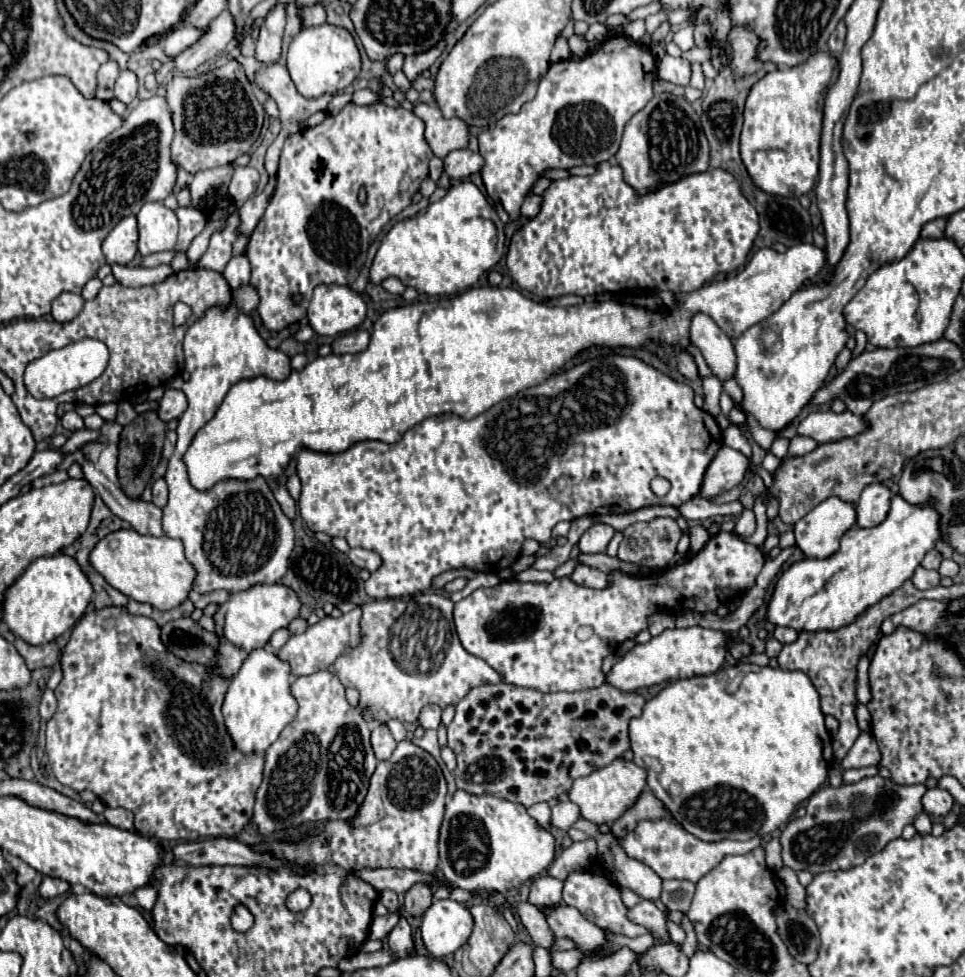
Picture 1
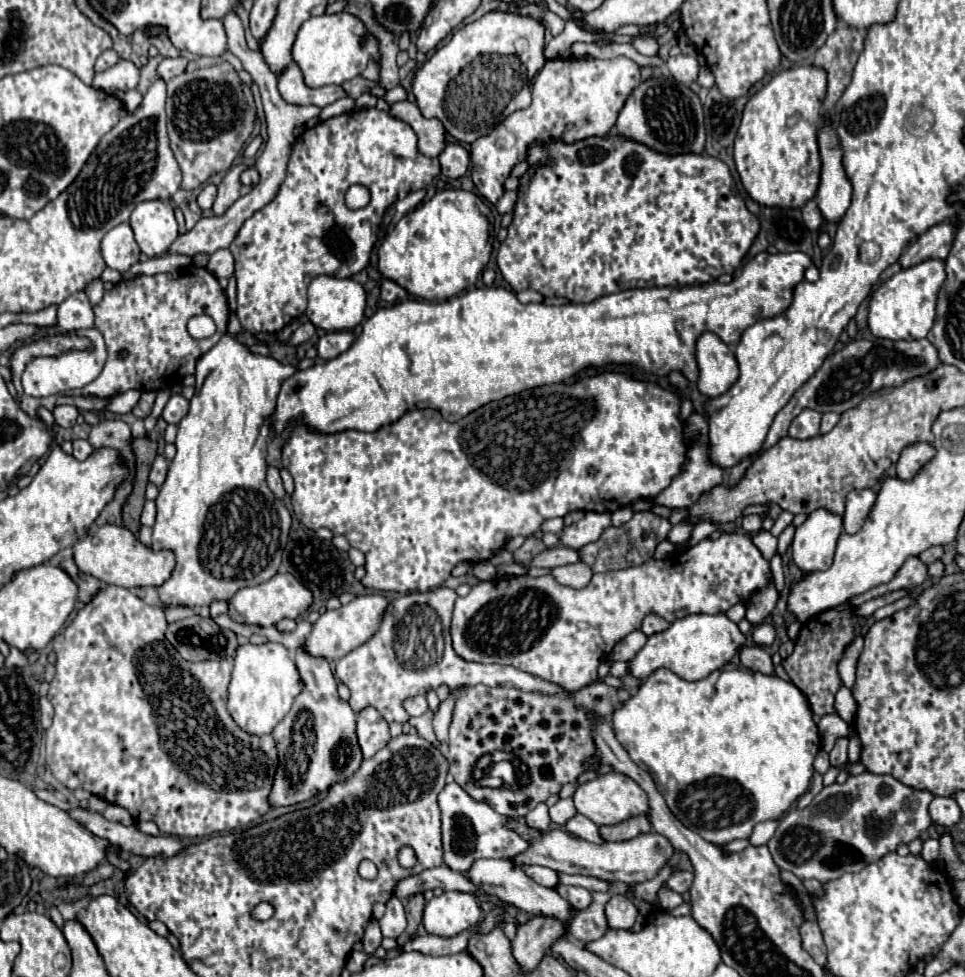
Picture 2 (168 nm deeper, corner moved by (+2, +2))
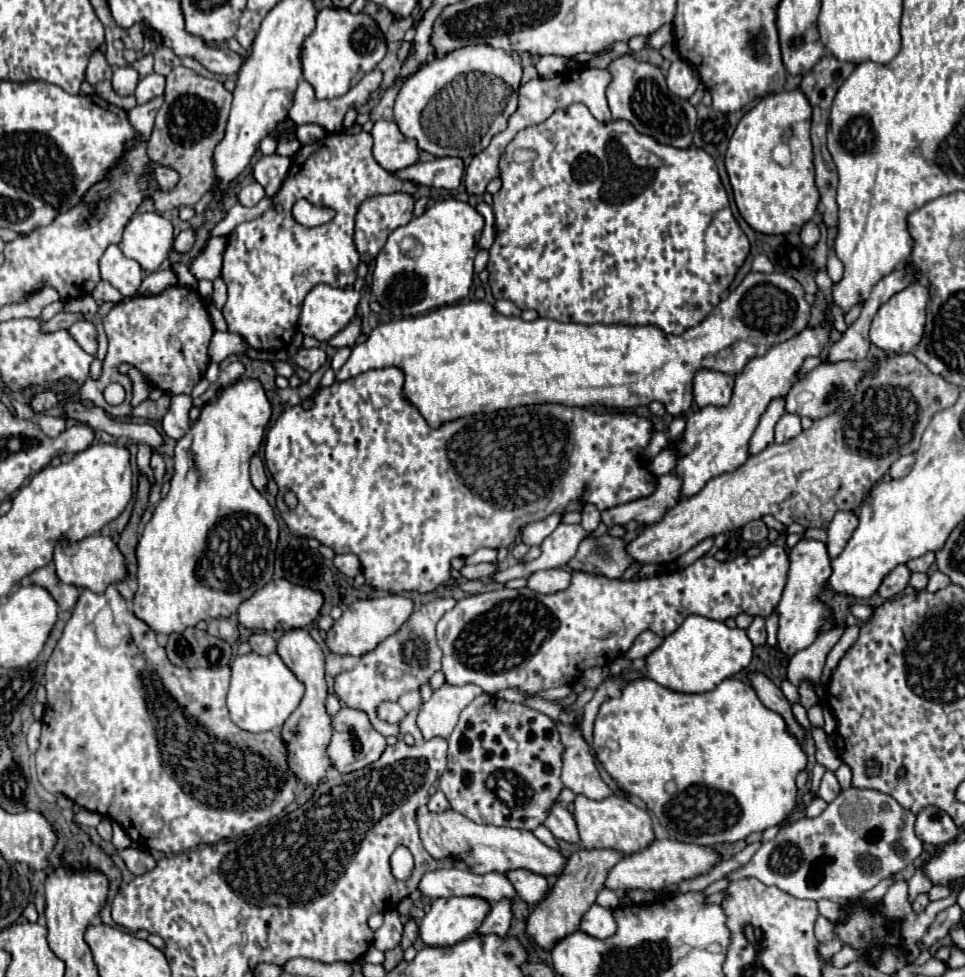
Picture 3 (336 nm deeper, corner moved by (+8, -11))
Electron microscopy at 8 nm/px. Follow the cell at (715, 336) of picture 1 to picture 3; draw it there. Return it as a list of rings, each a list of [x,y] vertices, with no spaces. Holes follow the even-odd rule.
[[[699,370],[693,378],[693,398],[699,408],[705,408],[709,404],[713,406],[727,406],[733,394],[733,378],[729,374],[717,372],[717,370]]]

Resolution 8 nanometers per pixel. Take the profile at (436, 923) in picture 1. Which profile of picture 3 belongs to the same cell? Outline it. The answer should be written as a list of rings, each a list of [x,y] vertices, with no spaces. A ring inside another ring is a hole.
[[[473,896],[437,898],[419,924],[419,936],[427,946],[453,946],[469,938],[481,926],[487,912],[489,912],[489,904],[483,898],[473,898]]]

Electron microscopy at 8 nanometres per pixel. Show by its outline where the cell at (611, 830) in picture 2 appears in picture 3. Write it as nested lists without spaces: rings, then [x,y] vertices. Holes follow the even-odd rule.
[[[581,848],[575,854],[571,854],[569,864],[553,890],[535,906],[535,910],[527,918],[525,934],[533,944],[537,944],[541,950],[553,950],[555,942],[563,940],[565,936],[579,930],[583,914],[589,910],[589,906],[595,904],[597,892],[603,888],[603,882],[607,878],[607,872],[623,858],[623,852],[611,850],[611,848]]]

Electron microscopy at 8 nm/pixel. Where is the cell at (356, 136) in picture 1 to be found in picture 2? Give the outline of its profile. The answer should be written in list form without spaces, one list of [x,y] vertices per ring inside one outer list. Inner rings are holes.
[[[375,107],[343,113],[303,131],[293,145],[287,177],[279,193],[243,223],[229,247],[235,259],[237,317],[241,325],[251,333],[277,333],[305,313],[307,287],[315,277],[353,277],[363,271],[369,263],[369,253],[377,241],[377,231],[387,207],[391,207],[397,197],[405,199],[411,191],[427,189],[437,175],[439,161],[417,153],[417,137],[413,129]],[[357,183],[369,189],[371,201],[367,207],[351,211],[345,205],[345,193]]]

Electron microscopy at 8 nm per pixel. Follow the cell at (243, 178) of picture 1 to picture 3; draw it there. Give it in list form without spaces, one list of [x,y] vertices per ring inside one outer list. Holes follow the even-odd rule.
[[[253,182],[253,184],[247,184],[247,186],[243,186],[241,188],[241,192],[239,192],[239,202],[243,204],[243,206],[255,206],[261,198],[265,196],[265,192],[263,192],[263,188],[257,184],[257,182]]]

